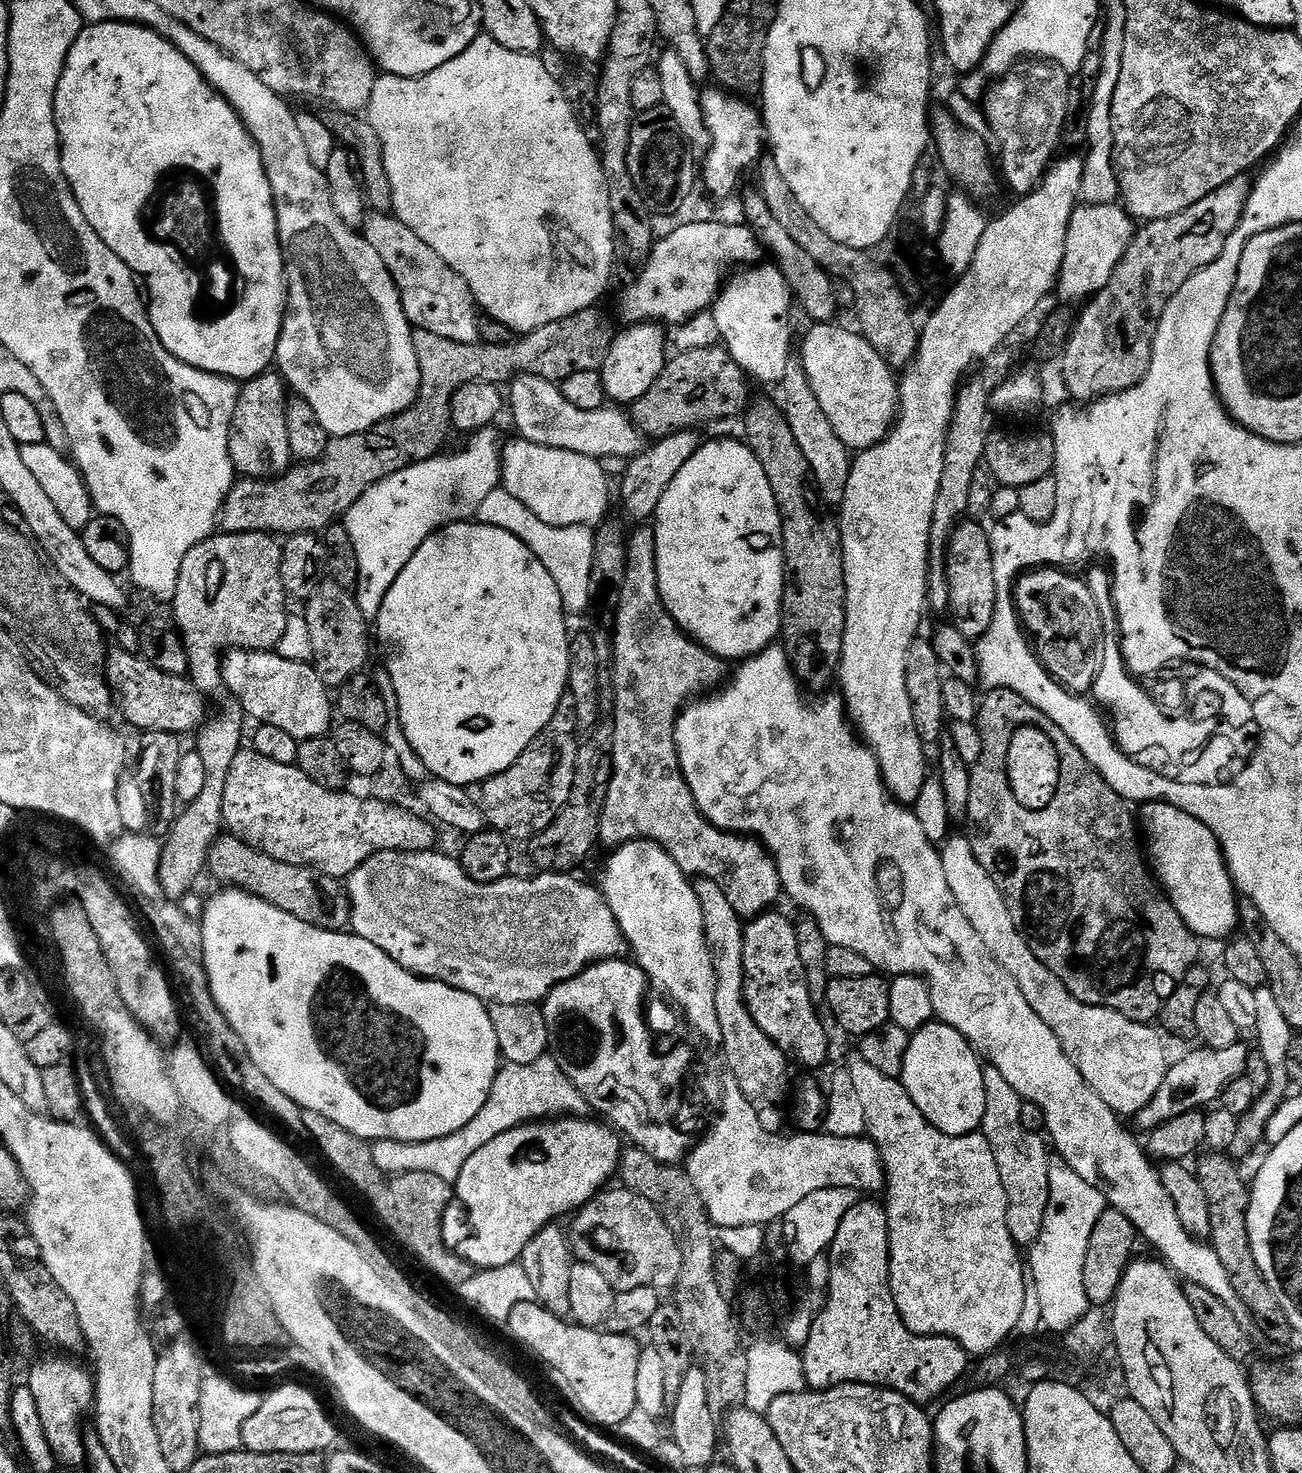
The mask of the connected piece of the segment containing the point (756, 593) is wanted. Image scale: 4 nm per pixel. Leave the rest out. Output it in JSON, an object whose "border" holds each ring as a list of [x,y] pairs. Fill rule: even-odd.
{"border":[[[743,439],[712,440],[701,443],[699,450],[678,470],[678,478],[670,482],[666,494],[662,494],[662,502],[658,502],[658,510],[654,517],[656,529],[656,569],[658,570],[658,590],[666,610],[674,618],[674,622],[691,640],[697,640],[708,652],[713,652],[721,660],[743,662],[751,656],[773,647],[782,632],[784,615],[784,547],[782,546],[782,522],[778,502],[774,502],[774,490],[770,490],[770,478],[766,478],[766,470],[762,470],[762,462],[748,448]]]}

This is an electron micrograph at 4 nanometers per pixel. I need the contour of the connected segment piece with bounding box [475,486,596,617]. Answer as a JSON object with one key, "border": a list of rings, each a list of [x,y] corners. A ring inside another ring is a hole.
{"border":[[[502,486],[489,487],[482,498],[482,506],[478,506],[475,519],[486,526],[498,526],[498,530],[506,530],[514,534],[550,570],[550,578],[554,578],[554,586],[558,586],[558,594],[562,594],[562,606],[569,617],[583,617],[588,611],[590,602],[590,566],[594,566],[594,542],[596,541],[593,529],[587,524],[555,528],[542,518],[530,514],[514,494],[507,492]]]}

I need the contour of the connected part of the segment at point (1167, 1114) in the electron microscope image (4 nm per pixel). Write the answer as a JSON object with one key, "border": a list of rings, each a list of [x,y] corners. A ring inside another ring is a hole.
{"border":[[[1244,1042],[1226,1046],[1226,1050],[1196,1046],[1193,1052],[1186,1053],[1177,1064],[1175,1061],[1169,1067],[1166,1078],[1162,1078],[1162,1086],[1158,1086],[1158,1094],[1154,1094],[1154,1098],[1136,1112],[1134,1123],[1143,1130],[1151,1130],[1170,1122],[1170,1118],[1207,1109],[1207,1104],[1215,1105],[1226,1086],[1247,1073],[1249,1055],[1250,1049]]]}

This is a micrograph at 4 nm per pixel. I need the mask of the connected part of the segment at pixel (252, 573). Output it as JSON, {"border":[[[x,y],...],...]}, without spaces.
{"border":[[[237,532],[235,534],[213,534],[194,546],[182,558],[182,570],[178,574],[178,586],[170,601],[176,615],[175,627],[184,637],[188,651],[188,676],[197,690],[212,698],[216,691],[224,688],[220,661],[225,652],[234,648],[247,648],[249,652],[270,652],[286,634],[286,622],[290,615],[290,597],[284,590],[282,574],[281,541],[266,532]]]}

